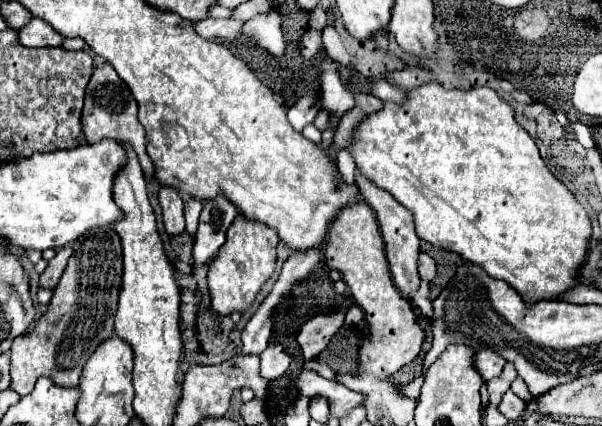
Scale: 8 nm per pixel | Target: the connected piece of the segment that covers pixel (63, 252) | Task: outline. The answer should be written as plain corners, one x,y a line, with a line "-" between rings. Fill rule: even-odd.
65,247
65,249
59,249
59,251
57,251
57,255
49,261
47,269
45,269
45,271
41,273
41,277
39,277
39,285
41,285
41,287
53,289
53,287
59,283
63,271
65,271
65,267
67,267
67,259
71,257
71,253
73,253
71,247

